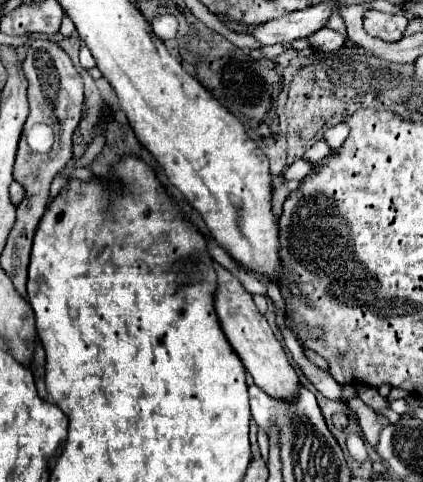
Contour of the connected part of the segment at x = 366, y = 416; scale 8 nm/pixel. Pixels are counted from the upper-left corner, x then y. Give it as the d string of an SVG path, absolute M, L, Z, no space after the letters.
M353 397L349 403L349 409L355 411L355 415L359 417L359 425L363 429L363 437L367 439L369 445L375 445L377 437L379 437L379 431L381 431L381 419L379 419L379 413L375 413L371 407L367 407L359 397Z

